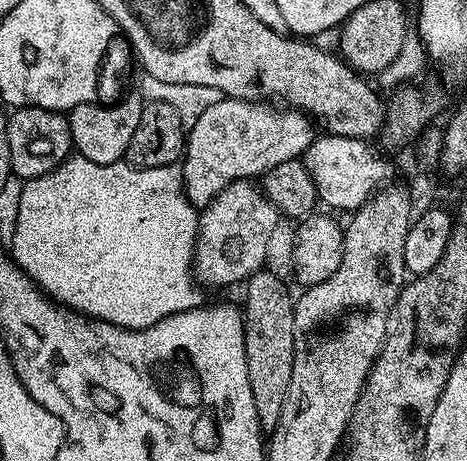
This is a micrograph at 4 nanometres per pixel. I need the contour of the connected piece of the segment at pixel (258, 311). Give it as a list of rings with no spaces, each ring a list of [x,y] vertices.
[[[255,272],[245,281],[246,304],[244,303],[244,350],[248,362],[248,382],[252,386],[252,402],[256,402],[256,414],[263,433],[269,434],[280,422],[280,410],[284,410],[284,398],[288,394],[288,382],[292,382],[294,361],[294,306],[295,297],[290,297],[286,284],[274,272]]]

